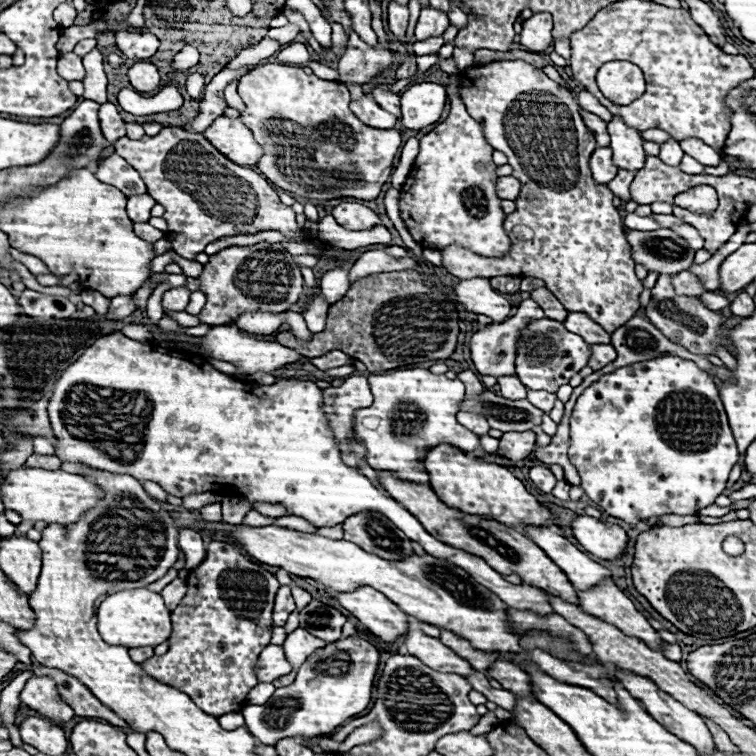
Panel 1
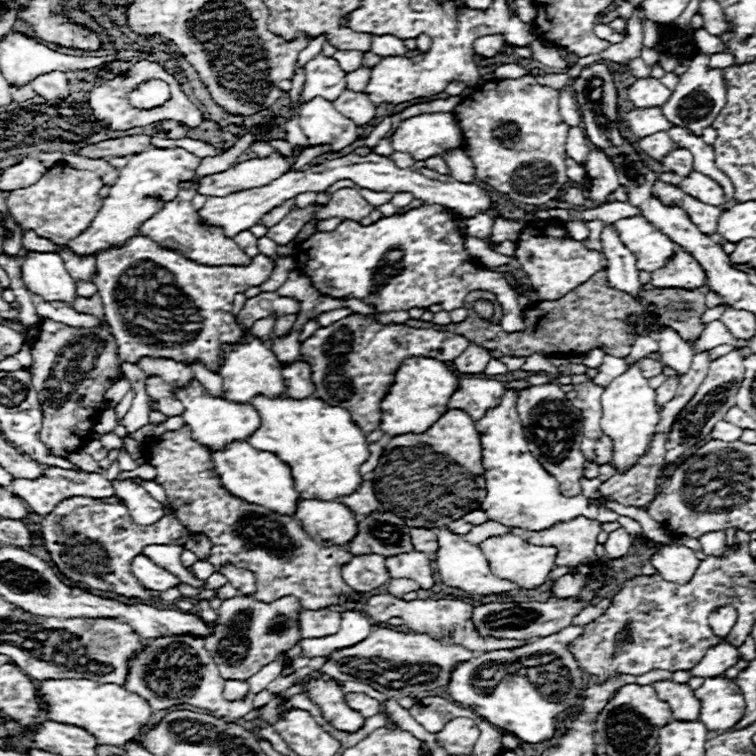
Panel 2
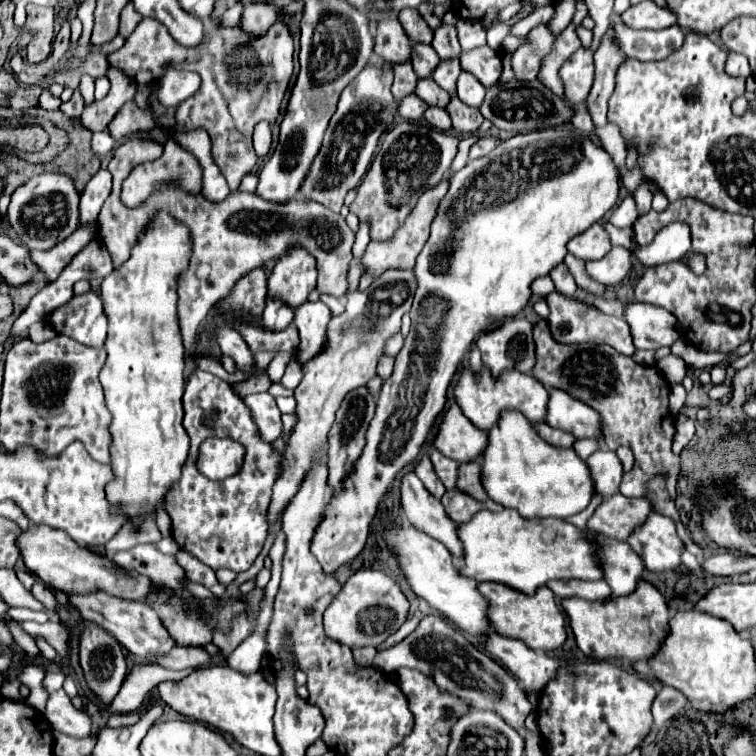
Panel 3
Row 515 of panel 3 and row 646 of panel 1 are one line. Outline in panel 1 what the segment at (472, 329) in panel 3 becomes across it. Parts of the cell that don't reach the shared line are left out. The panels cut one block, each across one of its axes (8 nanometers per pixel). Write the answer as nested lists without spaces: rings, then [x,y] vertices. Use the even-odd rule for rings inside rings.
[[[358,636],[336,640],[324,648],[318,648],[300,666],[296,680],[286,688],[278,688],[268,704],[244,706],[242,714],[246,718],[246,728],[268,746],[274,746],[274,742],[282,738],[316,738],[330,734],[348,718],[368,708],[378,658],[378,648]]]

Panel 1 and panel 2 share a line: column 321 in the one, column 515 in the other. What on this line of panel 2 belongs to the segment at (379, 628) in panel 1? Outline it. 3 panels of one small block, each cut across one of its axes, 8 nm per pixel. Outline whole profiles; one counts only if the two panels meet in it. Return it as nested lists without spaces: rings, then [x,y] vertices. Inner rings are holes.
[[[446,526],[434,528],[434,532],[438,536],[438,550],[436,550],[434,562],[436,562],[436,570],[444,584],[460,588],[468,594],[500,594],[500,592],[516,590],[516,586],[512,582],[506,582],[490,572],[490,564],[478,546],[474,546],[474,544],[466,542],[462,536],[450,532]]]

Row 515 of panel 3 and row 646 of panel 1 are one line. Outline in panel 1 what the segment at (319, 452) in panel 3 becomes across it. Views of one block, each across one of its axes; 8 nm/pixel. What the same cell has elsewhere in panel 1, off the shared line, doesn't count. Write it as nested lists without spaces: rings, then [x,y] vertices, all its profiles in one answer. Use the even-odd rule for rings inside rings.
[[[270,644],[262,650],[258,664],[256,664],[256,674],[260,682],[274,682],[276,678],[288,674],[288,670],[292,670],[292,664],[286,660],[284,648]]]

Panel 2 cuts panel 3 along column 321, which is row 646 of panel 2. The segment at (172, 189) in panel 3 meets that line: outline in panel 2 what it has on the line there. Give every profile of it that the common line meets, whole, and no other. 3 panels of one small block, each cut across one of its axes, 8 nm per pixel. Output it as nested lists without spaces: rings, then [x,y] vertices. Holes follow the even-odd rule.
[[[236,596],[224,600],[218,608],[218,628],[212,636],[206,638],[206,650],[214,658],[222,678],[238,678],[248,680],[266,664],[274,662],[276,656],[290,650],[300,640],[298,630],[298,600],[292,596],[280,598],[276,602],[260,602],[256,598]]]

